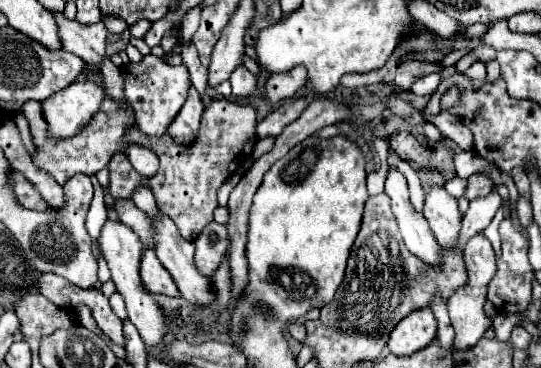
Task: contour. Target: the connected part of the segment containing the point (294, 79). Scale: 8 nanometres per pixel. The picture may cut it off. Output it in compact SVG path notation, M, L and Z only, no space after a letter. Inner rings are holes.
M296 66L288 74L272 74L264 86L264 100L276 104L278 100L292 98L304 84L304 68Z

